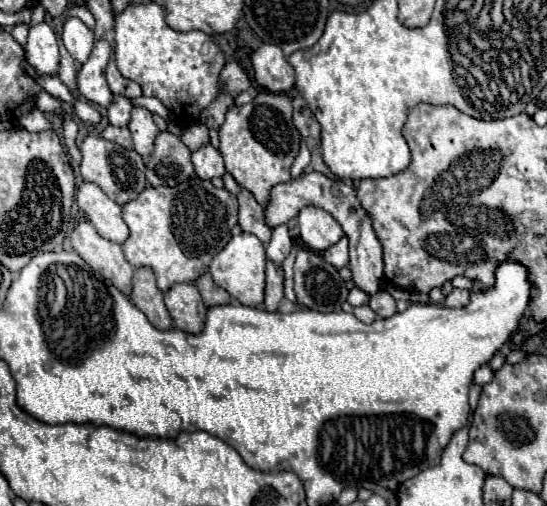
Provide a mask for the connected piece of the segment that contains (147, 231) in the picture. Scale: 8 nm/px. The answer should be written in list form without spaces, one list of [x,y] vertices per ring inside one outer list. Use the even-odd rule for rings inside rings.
[[[189,179],[177,187],[147,185],[137,199],[123,205],[123,221],[129,227],[129,237],[121,245],[125,259],[133,267],[151,267],[157,287],[167,291],[173,283],[193,283],[229,243],[231,227],[237,223],[237,197],[201,179]],[[189,209],[195,209],[195,217],[189,217]]]

